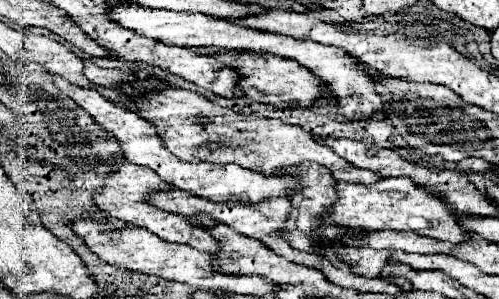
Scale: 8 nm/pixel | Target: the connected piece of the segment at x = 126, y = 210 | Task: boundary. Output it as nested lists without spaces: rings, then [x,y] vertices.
[[[123,162],[119,166],[115,166],[111,174],[107,174],[101,192],[97,192],[93,196],[93,204],[99,210],[107,212],[109,216],[113,216],[117,220],[123,220],[123,222],[129,222],[129,224],[137,224],[141,228],[147,228],[149,232],[157,234],[161,240],[177,242],[177,244],[189,244],[189,246],[193,246],[197,250],[205,250],[209,254],[217,252],[217,240],[213,240],[207,230],[193,228],[191,224],[185,222],[183,216],[177,216],[177,214],[171,214],[171,212],[153,208],[151,204],[145,204],[145,196],[149,196],[149,192],[165,190],[165,188],[169,188],[169,184],[157,180],[157,174],[155,172],[149,172],[149,168],[141,168],[137,164]]]

